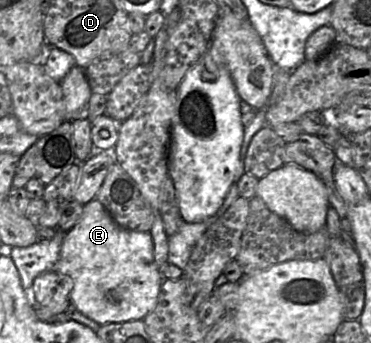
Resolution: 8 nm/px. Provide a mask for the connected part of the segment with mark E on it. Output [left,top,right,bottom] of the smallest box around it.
[55,199,164,325]

